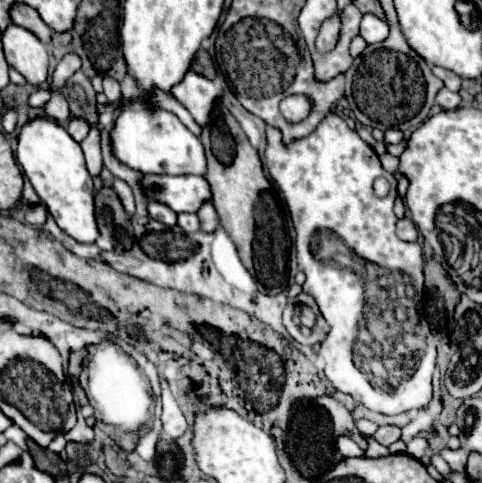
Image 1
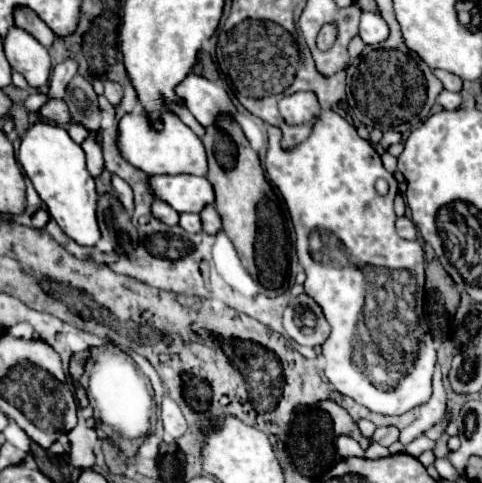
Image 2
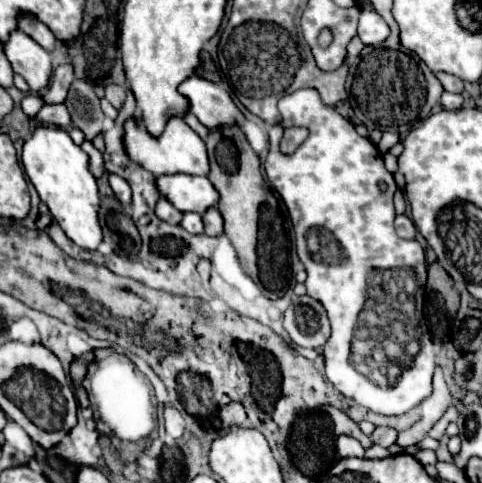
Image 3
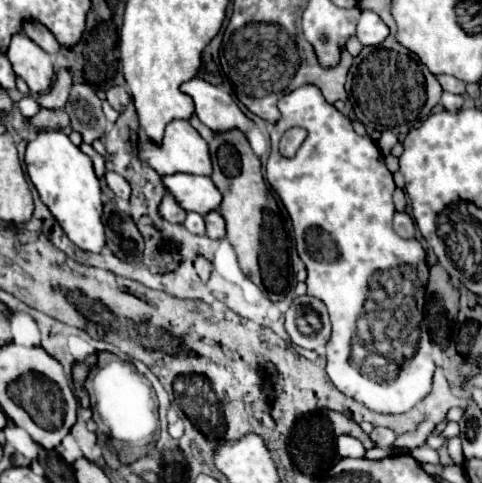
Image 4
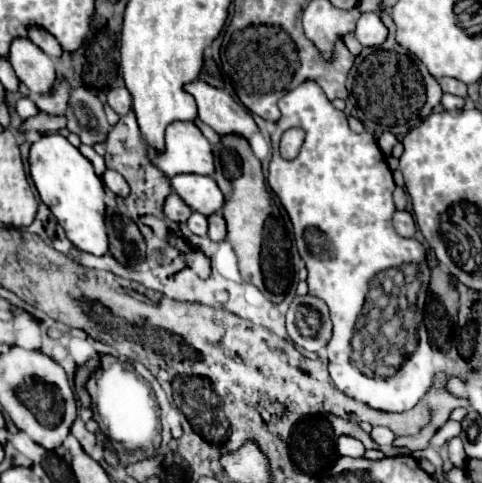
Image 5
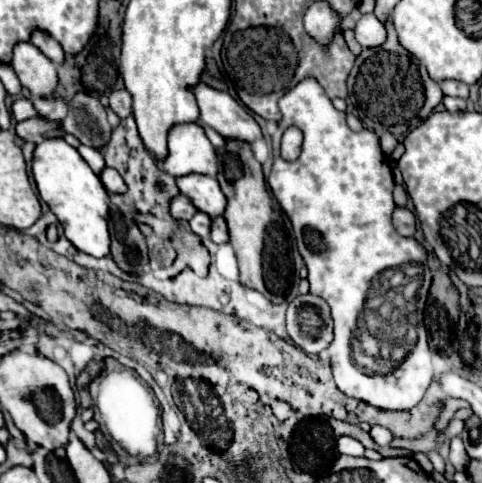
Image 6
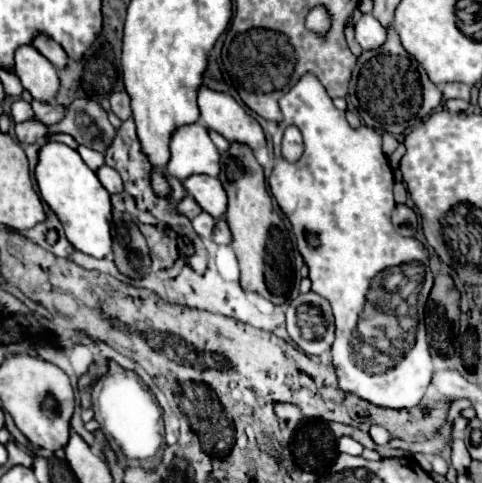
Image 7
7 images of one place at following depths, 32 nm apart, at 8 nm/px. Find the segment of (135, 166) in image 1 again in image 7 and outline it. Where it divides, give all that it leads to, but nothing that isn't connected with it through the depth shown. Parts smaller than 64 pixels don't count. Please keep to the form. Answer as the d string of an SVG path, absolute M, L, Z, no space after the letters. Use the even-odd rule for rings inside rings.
M198 122L180 126L170 138L170 160L166 172L178 180L192 174L218 176L220 154L212 144L208 132Z

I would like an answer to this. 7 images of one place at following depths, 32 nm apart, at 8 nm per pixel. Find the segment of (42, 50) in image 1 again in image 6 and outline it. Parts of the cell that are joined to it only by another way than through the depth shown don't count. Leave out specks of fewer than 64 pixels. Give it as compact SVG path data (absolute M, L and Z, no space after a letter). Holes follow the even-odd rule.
M18 42L12 50L12 68L26 86L36 96L50 96L58 84L56 64L44 56L32 42Z

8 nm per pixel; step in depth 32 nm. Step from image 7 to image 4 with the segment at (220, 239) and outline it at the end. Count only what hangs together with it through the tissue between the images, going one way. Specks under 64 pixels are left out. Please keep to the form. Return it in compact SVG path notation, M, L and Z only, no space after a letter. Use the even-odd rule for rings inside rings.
M212 210L204 216L206 220L206 234L210 238L222 238L224 236L224 218L220 216L218 210Z

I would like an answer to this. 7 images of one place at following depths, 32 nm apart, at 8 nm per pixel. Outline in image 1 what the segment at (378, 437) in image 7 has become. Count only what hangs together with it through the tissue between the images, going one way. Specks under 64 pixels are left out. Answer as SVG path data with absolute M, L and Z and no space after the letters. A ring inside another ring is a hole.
M380 426L380 428L376 430L376 434L374 434L374 438L376 438L380 444L384 444L384 446L390 446L392 442L400 440L400 436L402 436L402 432L400 432L398 426Z

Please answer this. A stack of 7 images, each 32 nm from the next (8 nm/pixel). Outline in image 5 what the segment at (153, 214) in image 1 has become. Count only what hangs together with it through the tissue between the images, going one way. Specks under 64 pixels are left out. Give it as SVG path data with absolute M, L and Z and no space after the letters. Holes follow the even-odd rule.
M170 194L166 200L164 200L164 214L168 220L172 222L184 222L188 220L188 216L192 214L192 210L176 196L176 194Z

